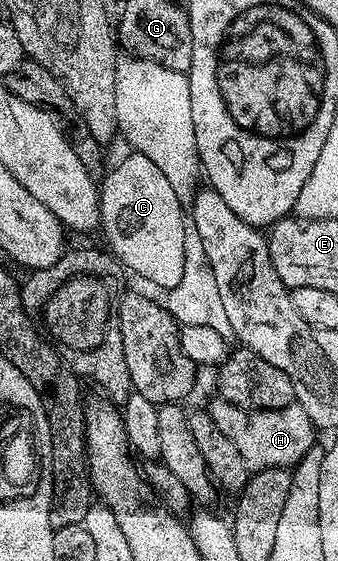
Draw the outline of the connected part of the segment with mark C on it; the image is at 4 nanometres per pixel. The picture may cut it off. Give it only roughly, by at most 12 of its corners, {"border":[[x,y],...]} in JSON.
{"border":[[136,152],[99,186],[100,233],[130,275],[183,277],[187,210]]}

